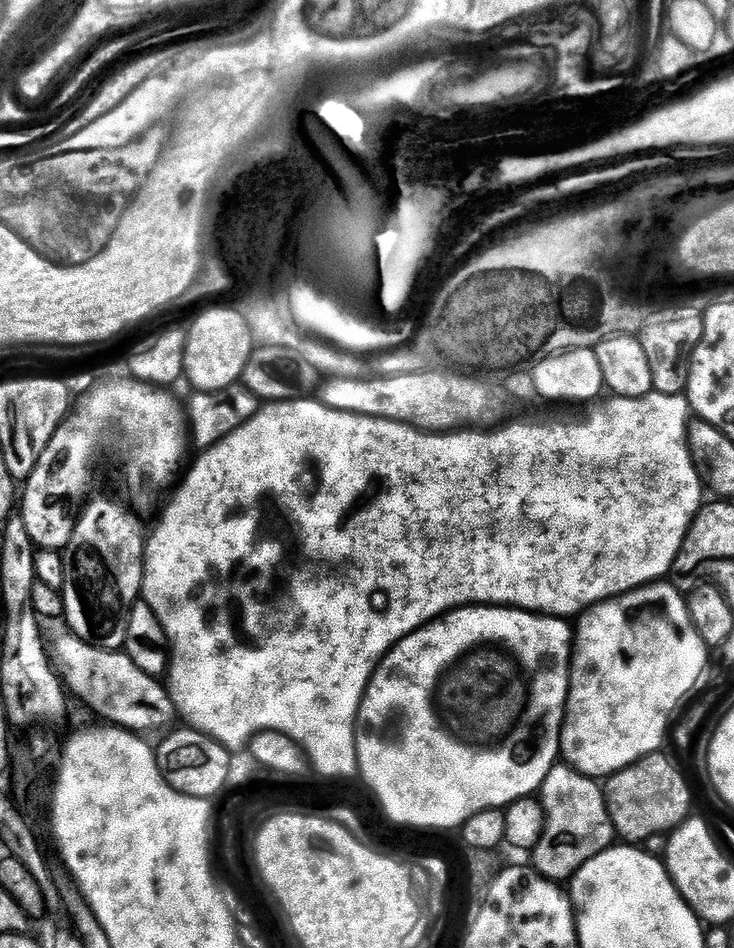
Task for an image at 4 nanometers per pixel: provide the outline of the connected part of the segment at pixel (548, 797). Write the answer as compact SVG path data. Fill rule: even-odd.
M558 762L550 774L546 774L538 799L544 807L544 829L538 846L530 853L530 860L547 880L571 881L586 862L613 847L616 828L612 825L599 779L582 774L567 762Z

